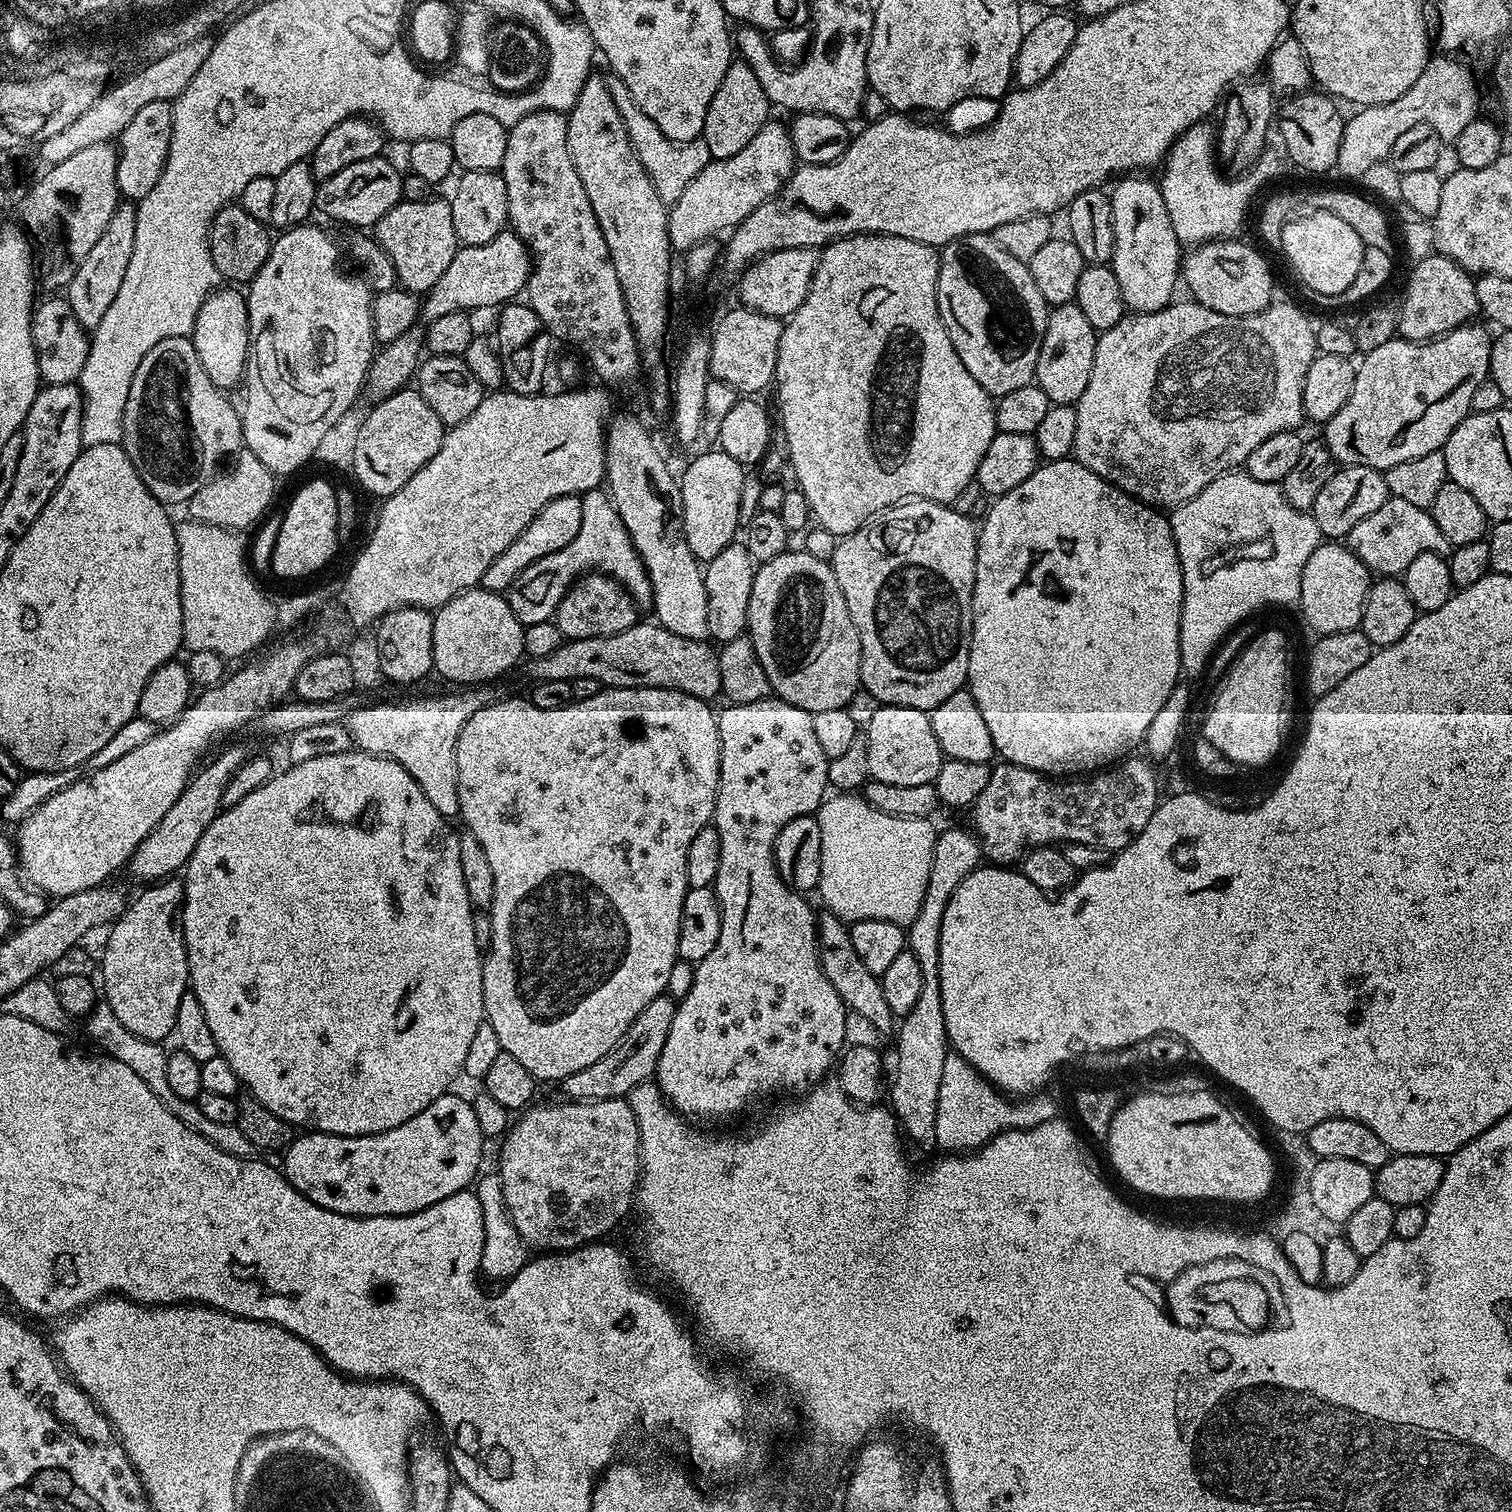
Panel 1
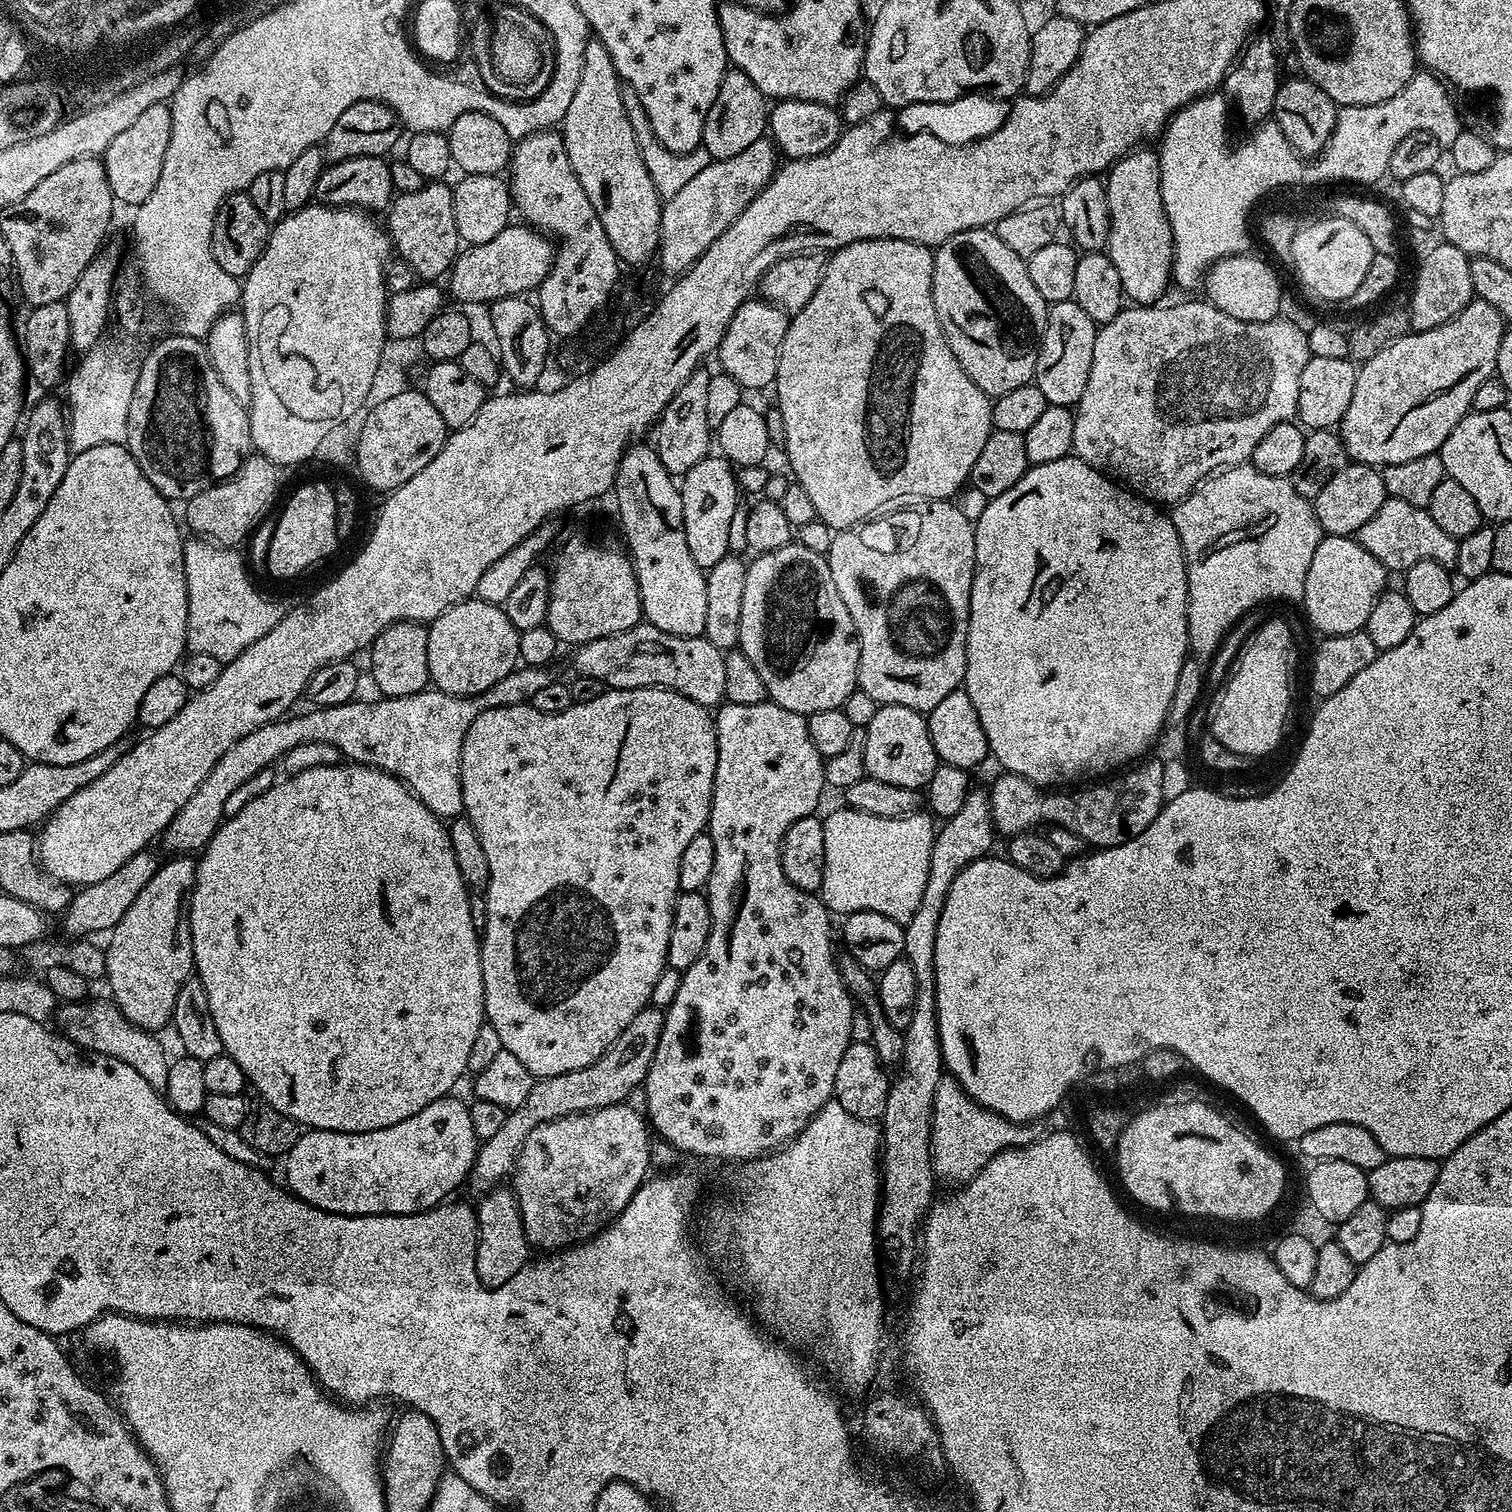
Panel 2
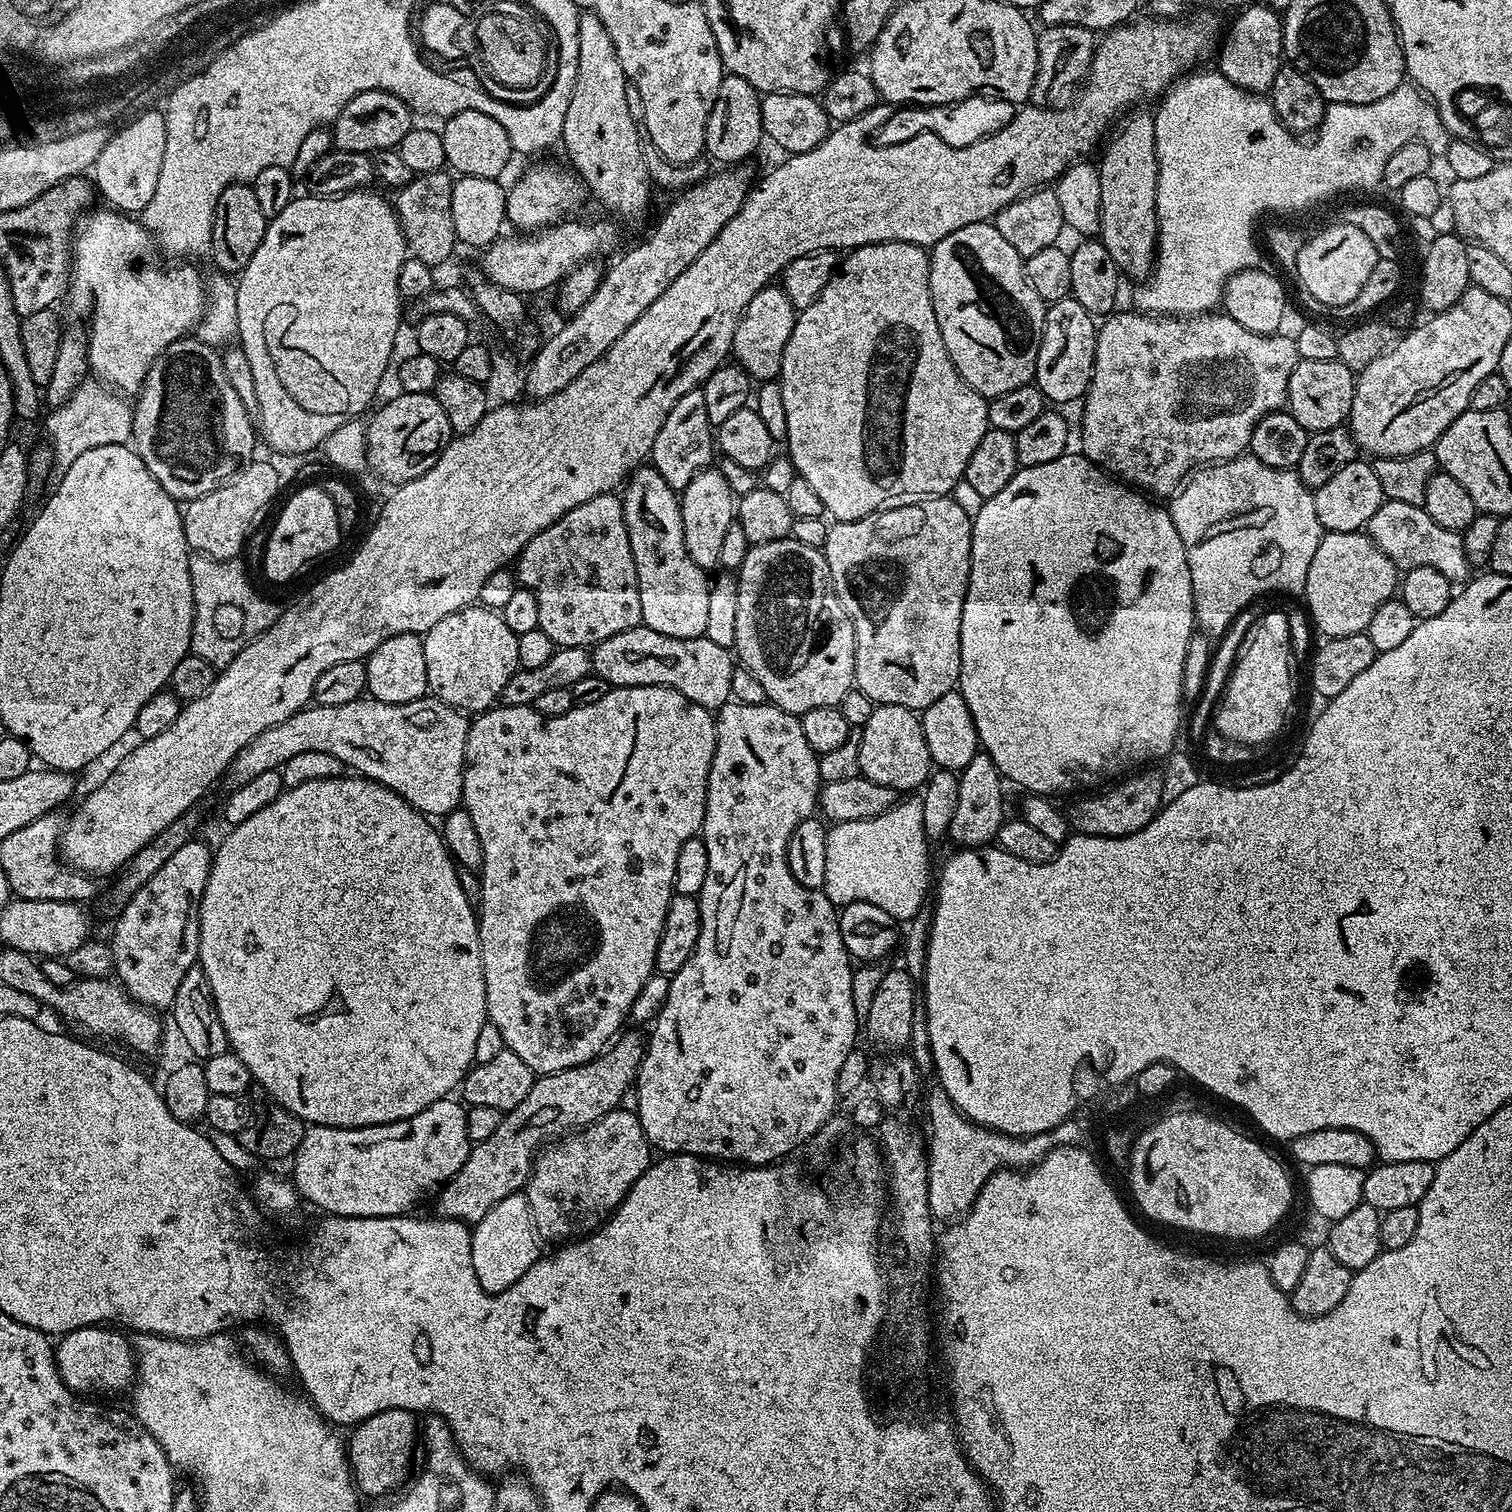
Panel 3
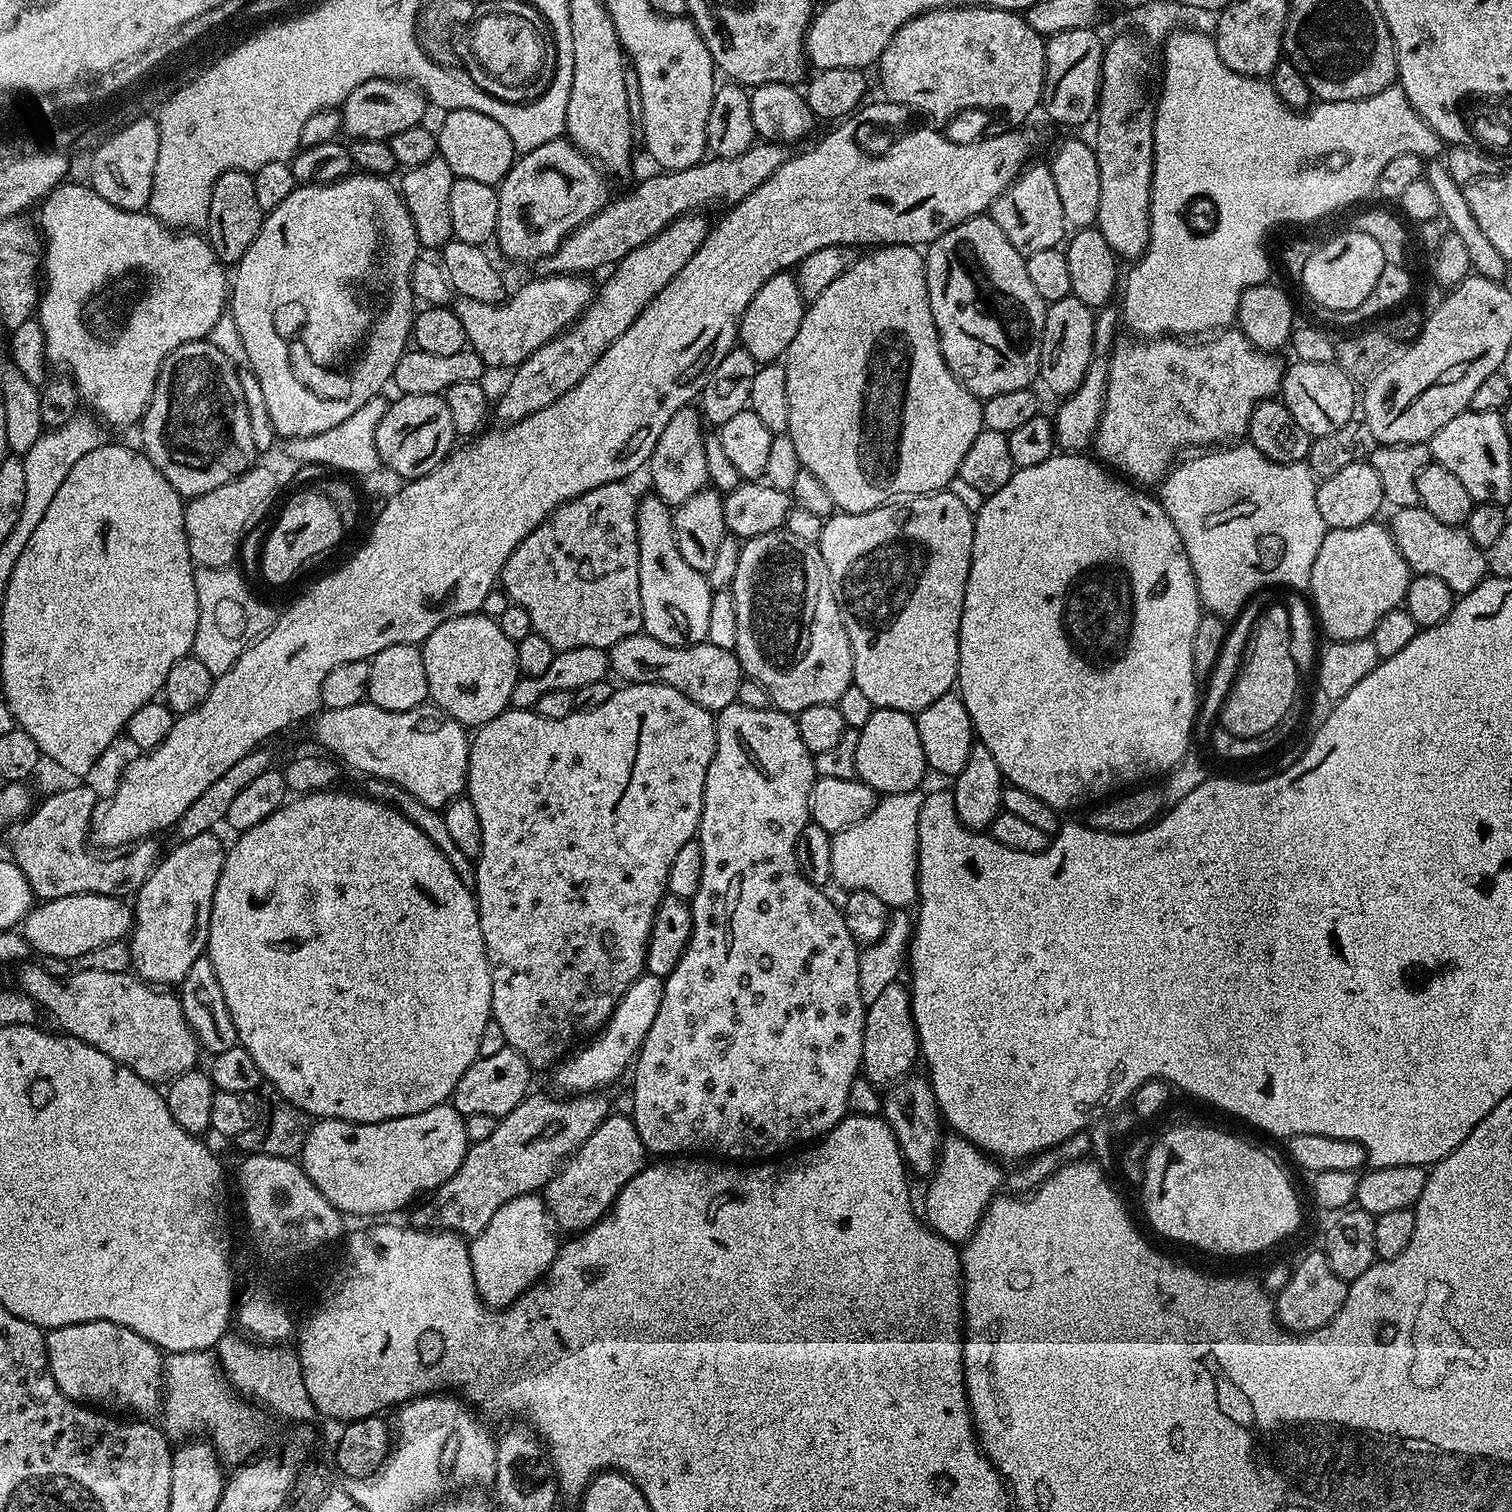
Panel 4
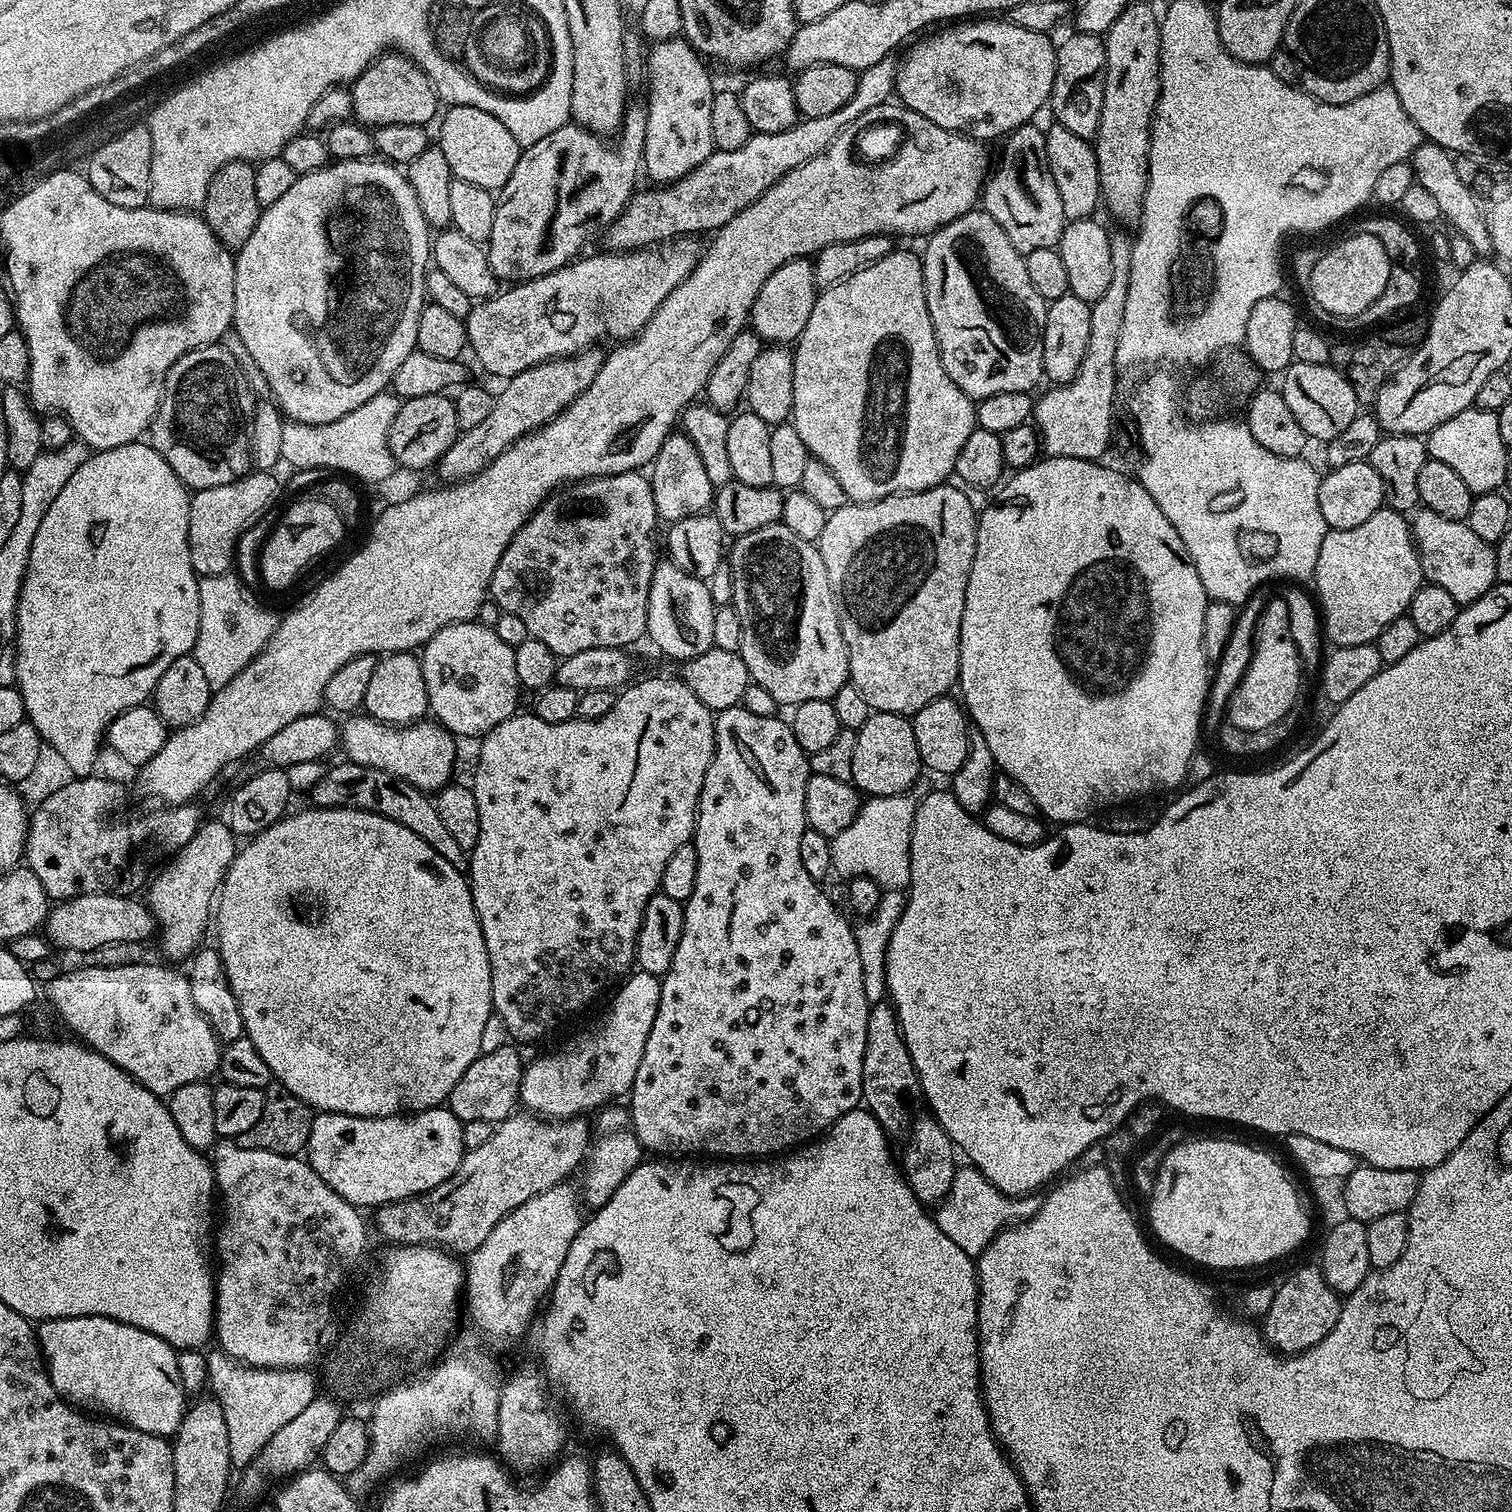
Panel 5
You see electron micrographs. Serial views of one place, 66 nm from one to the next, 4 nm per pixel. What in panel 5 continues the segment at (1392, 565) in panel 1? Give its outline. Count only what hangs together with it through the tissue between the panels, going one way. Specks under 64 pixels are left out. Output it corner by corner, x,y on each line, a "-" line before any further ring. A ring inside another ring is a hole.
1421,507
1411,517
1410,527
1425,581
1450,590
1450,598
1454,598
1456,605
1472,604
1497,583
1495,547
1478,538
1465,521
1442,518
1442,514

